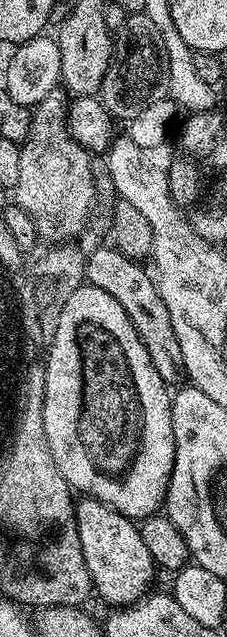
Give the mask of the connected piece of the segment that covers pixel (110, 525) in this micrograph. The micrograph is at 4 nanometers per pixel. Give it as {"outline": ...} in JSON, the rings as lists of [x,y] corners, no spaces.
{"outline":[[[84,497],[76,505],[76,524],[86,559],[87,576],[93,588],[96,587],[99,595],[112,607],[139,602],[153,582],[156,566],[151,555],[140,549],[139,530],[134,528],[133,520],[102,500]]]}

